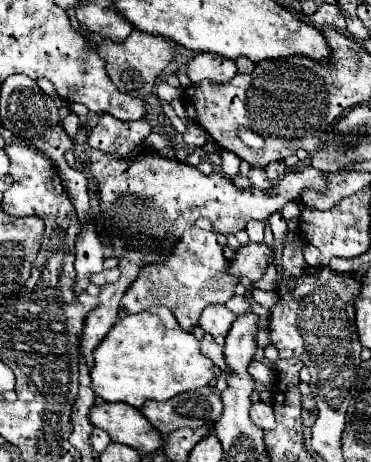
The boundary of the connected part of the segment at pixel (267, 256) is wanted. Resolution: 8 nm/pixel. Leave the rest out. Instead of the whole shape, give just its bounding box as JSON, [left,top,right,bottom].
[232,244,274,282]

